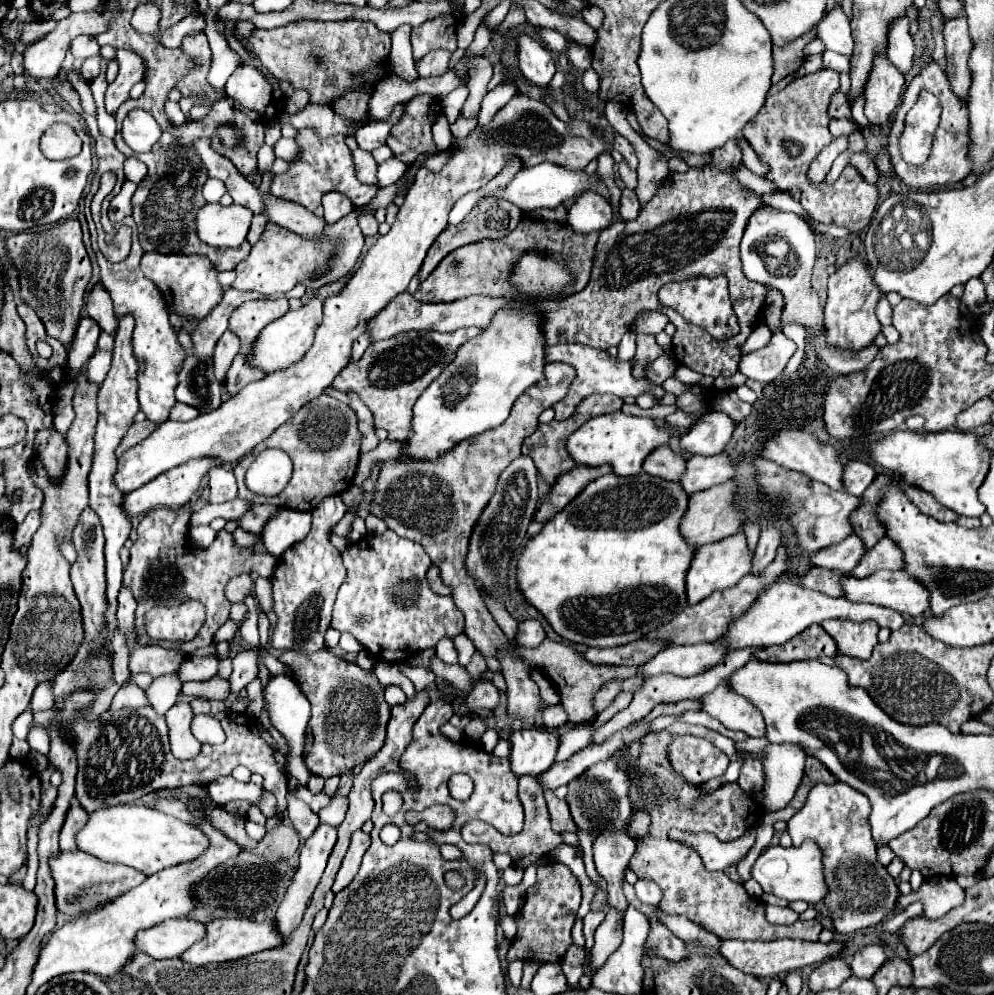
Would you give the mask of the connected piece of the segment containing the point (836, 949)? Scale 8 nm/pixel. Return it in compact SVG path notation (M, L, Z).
M784 938L784 940L776 940L776 942L740 942L740 940L724 940L720 946L720 954L738 970L758 976L758 978L766 978L766 976L778 976L790 970L798 970L810 964L818 964L824 962L828 958L836 958L844 948L844 942L804 942L804 940L792 940L792 938Z

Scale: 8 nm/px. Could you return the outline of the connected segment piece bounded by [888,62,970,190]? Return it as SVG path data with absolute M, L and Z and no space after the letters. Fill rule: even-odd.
M930 62L928 68L924 68L924 72L918 74L908 84L908 88L906 88L906 92L902 96L902 104L898 106L898 112L896 112L894 122L892 122L892 128L890 128L888 148L890 148L890 160L892 160L892 166L894 166L896 174L904 180L904 184L908 184L914 190L928 190L928 188L934 188L934 186L938 186L938 188L950 186L950 184L962 182L970 174L970 164L966 160L966 152L968 152L968 110L966 110L966 102L960 100L952 92L946 74L934 62ZM922 88L926 88L928 92L932 92L940 100L940 106L942 106L942 122L940 122L940 126L938 126L938 130L934 134L934 144L932 144L932 152L930 152L928 162L924 166L910 166L910 164L906 164L900 158L898 138L900 138L902 126L904 126L904 118L906 118L908 110L914 106L914 100L918 98L918 92Z

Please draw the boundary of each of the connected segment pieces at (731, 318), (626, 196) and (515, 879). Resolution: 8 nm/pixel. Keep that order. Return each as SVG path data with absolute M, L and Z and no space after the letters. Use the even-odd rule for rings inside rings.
M726 276L690 278L684 282L670 282L670 284L664 284L664 288L660 288L658 298L660 298L660 304L676 310L684 320L704 328L716 340L726 340L726 338L732 338L738 334L738 322L736 322L736 314L732 310ZM706 318L716 318L716 320L714 320L714 324L708 324Z
M624 188L622 198L620 198L620 216L622 216L622 220L624 222L636 220L638 214L640 214L640 200L636 200L636 192Z
M510 866L510 868L506 868L506 870L502 872L502 880L504 880L506 884L510 884L510 886L516 886L516 884L522 880L522 870L516 868L516 866Z

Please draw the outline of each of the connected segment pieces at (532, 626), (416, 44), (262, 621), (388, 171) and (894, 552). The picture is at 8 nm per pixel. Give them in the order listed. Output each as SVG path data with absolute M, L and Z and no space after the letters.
M528 618L528 620L520 622L518 634L516 634L516 644L526 646L526 648L534 648L534 646L538 646L544 638L546 638L544 626L542 626L538 620Z
M452 16L434 18L416 26L411 32L413 58L418 62L432 50L456 50L456 26L458 20Z
M259 609L258 630L260 635L260 645L263 651L268 653L268 643L270 637L270 622L267 615Z
M388 158L386 162L380 164L378 168L378 186L384 188L384 186L390 186L390 184L396 184L406 172L406 164L400 162L398 158Z
M882 538L880 544L876 544L864 554L864 558L854 568L852 574L856 578L864 578L872 576L878 570L902 570L902 568L904 568L904 554L900 552L900 548L896 548L896 544L892 544L892 540Z

